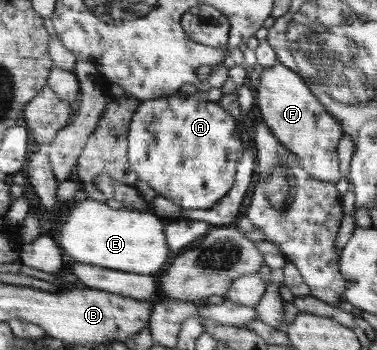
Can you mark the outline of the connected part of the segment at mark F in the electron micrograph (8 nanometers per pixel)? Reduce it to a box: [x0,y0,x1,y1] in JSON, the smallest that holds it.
[255,62,346,183]

